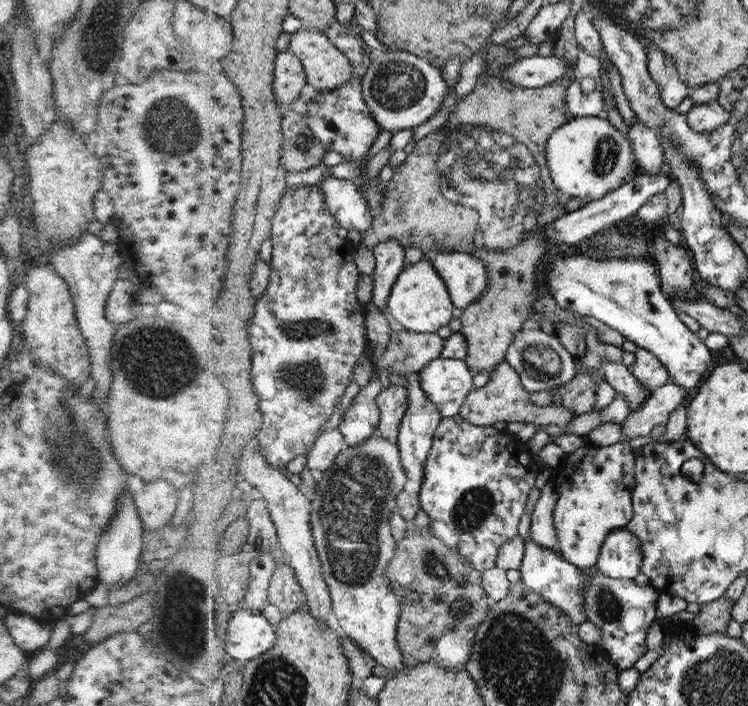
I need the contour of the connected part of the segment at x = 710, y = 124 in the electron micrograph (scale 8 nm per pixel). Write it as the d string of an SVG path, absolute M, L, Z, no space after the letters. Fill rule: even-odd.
M718 100L712 103L694 105L686 114L688 126L694 132L714 132L731 118L731 111L724 108Z

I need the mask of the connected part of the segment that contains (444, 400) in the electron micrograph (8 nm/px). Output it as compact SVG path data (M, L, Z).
M444 356L432 361L419 374L424 390L441 408L446 418L458 415L465 399L474 389L473 371L465 359Z

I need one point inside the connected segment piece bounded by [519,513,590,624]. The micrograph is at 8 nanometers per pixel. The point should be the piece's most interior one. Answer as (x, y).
(546, 571)

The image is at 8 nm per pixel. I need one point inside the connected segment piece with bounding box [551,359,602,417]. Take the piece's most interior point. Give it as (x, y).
(578, 394)

